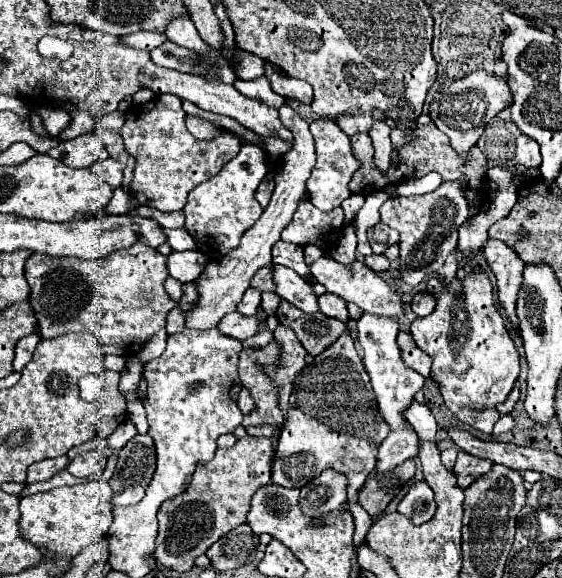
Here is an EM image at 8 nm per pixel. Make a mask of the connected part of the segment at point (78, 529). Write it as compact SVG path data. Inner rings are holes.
M84 481L20 499L20 533L26 541L56 557L76 557L84 547L102 539L112 523L112 489L108 481Z

